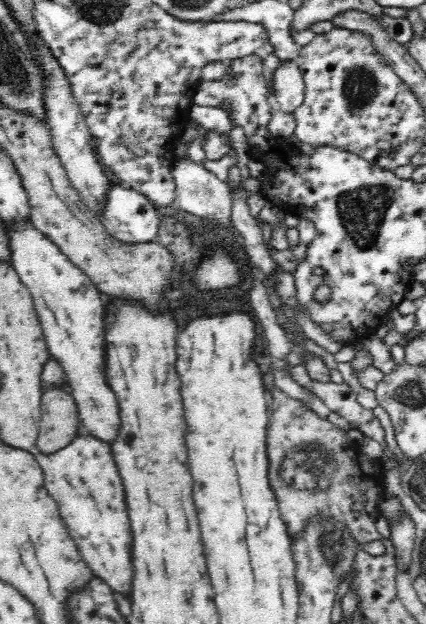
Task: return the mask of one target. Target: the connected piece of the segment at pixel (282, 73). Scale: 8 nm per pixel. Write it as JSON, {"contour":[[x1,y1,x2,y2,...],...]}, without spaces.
{"contour":[[294,60,280,62,272,75,275,106,284,113,294,110,304,101,305,83]]}

